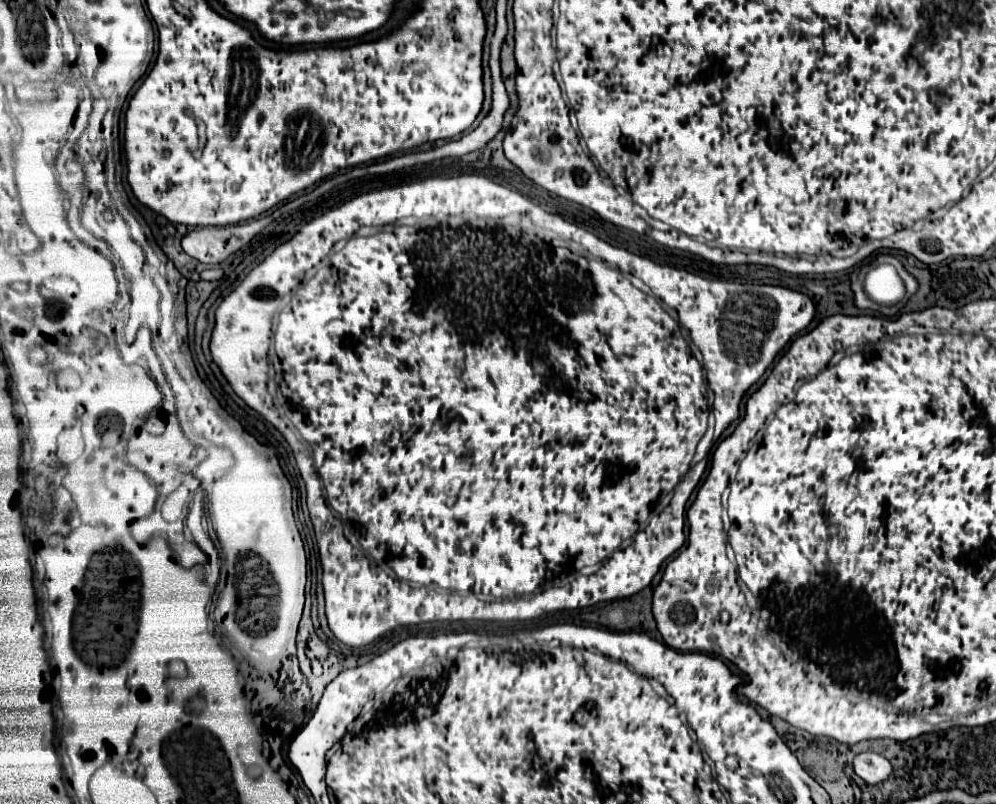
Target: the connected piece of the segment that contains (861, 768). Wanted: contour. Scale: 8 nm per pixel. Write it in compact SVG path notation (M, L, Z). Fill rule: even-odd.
M859 753L853 759L855 773L869 785L877 785L891 775L891 763L879 753Z

